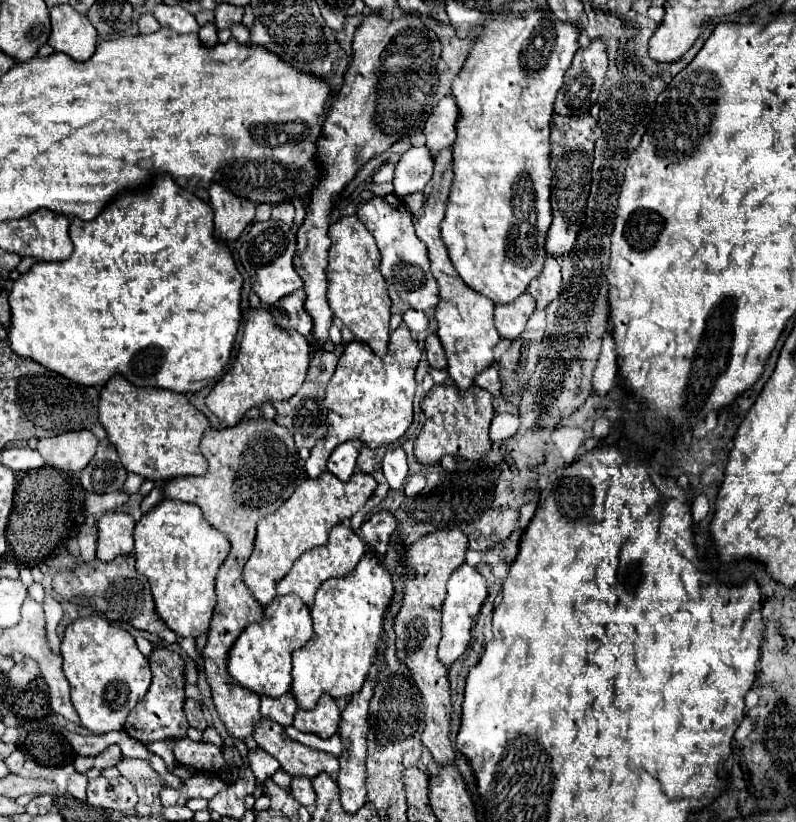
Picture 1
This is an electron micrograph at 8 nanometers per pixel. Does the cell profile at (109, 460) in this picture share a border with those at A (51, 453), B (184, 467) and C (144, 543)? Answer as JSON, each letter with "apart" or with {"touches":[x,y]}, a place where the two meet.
{"A":{"touches":[91,458]},"B":{"touches":[117,454]},"C":"apart"}

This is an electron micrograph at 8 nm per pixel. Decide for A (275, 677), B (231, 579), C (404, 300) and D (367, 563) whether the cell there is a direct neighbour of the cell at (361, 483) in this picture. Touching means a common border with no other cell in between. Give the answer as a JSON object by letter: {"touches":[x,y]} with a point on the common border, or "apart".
{"A":{"touches":[271,602]},"B":{"touches":[254,541]},"C":"apart","D":"apart"}

